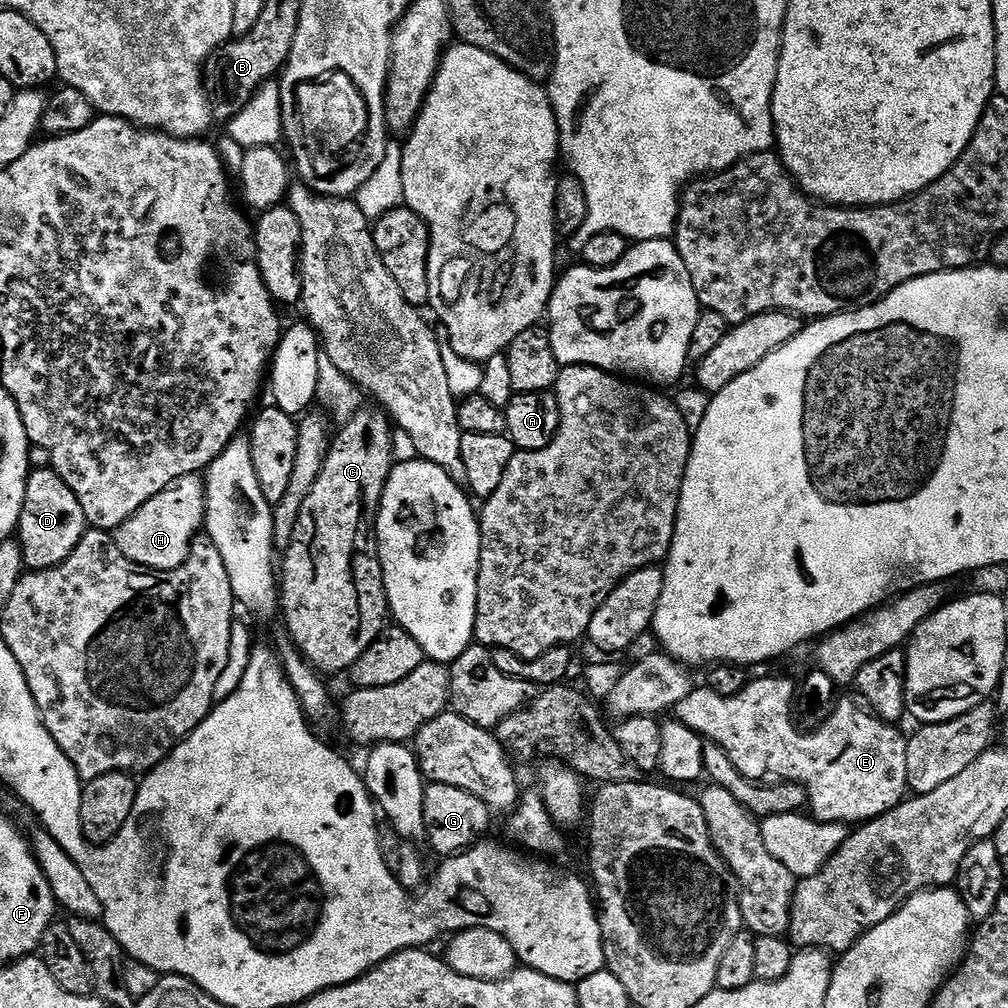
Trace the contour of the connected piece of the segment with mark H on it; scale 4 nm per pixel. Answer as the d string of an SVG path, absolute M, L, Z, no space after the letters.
M199 475L183 476L172 487L162 490L142 510L135 512L130 519L115 529L114 539L118 550L130 562L141 568L151 568L153 572L174 570L186 562L192 549L192 542L201 535L204 516L207 514L208 494L206 484Z

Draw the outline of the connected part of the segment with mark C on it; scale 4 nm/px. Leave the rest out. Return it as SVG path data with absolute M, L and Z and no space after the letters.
M361 407L355 416L343 421L344 428L335 433L330 446L330 454L326 458L326 466L322 466L322 474L318 474L318 482L314 482L314 490L310 490L306 502L302 502L302 510L298 514L298 526L294 526L294 538L290 546L282 553L282 616L284 612L284 624L288 627L288 634L292 638L291 643L297 648L301 656L321 674L328 672L347 673L362 658L362 650L374 642L386 627L389 619L388 595L384 589L384 571L380 565L380 546L376 543L376 515L380 512L380 496L384 493L384 487L388 481L388 475L393 470L394 459L392 460L392 432L394 424L383 411L375 407Z

